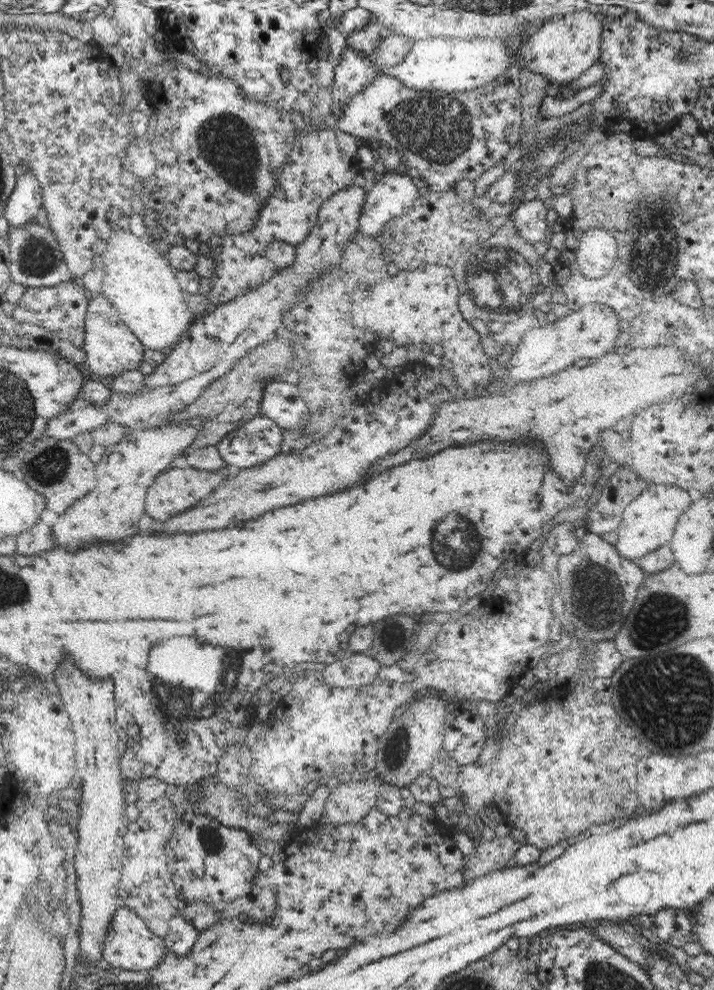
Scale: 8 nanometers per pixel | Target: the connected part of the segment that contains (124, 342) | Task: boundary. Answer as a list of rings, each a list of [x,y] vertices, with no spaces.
[[[93,291],[93,297],[87,306],[85,316],[85,340],[83,343],[87,366],[93,376],[116,377],[124,370],[145,369],[142,358],[146,348],[140,340],[125,326],[111,302],[98,297]]]

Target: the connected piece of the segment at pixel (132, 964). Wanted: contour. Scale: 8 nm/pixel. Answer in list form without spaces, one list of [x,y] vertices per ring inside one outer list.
[[[122,904],[117,907],[103,944],[104,965],[127,971],[148,970],[160,966],[166,952],[162,938],[163,933],[156,932],[152,923],[145,922],[136,912]]]

